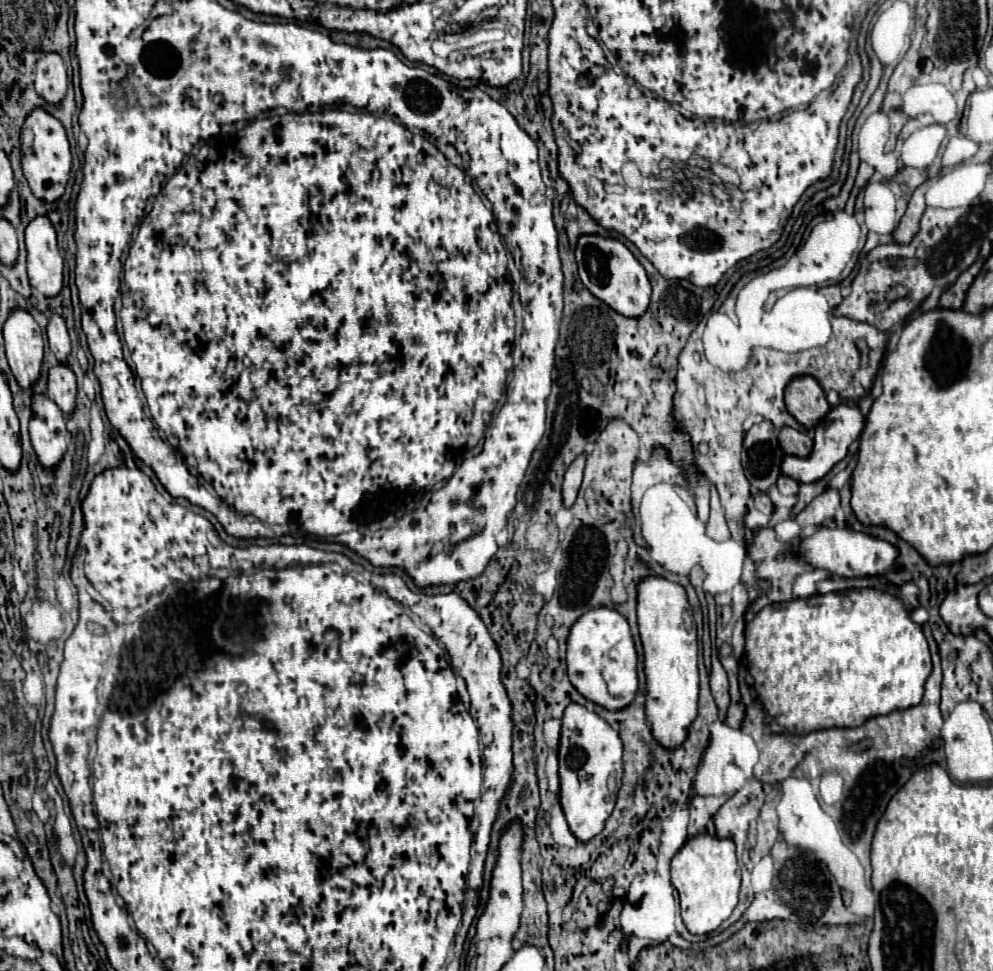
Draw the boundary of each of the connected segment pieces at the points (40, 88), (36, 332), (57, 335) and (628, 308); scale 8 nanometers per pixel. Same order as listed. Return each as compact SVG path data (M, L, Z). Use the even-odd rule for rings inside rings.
M46 52L44 58L36 62L36 80L34 80L36 92L44 96L50 104L58 104L68 86L68 76L66 76L66 66L56 52Z
M12 308L4 322L4 340L8 364L24 388L36 382L40 376L40 364L44 356L42 330L30 312Z
M56 312L50 314L48 326L46 326L46 334L48 334L50 350L56 354L58 362L66 362L66 356L70 354L70 338L68 338L68 330L66 330L64 318L60 314L56 314Z
M582 234L574 252L580 280L596 298L610 304L610 308L614 308L616 312L622 312L622 316L642 316L642 312L646 312L650 302L650 282L646 270L620 240Z

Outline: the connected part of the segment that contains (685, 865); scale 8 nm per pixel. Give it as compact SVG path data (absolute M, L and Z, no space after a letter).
M708 834L688 838L688 842L672 858L670 876L674 888L680 894L682 920L690 934L714 932L724 920L730 918L738 904L740 868L732 840L718 840Z

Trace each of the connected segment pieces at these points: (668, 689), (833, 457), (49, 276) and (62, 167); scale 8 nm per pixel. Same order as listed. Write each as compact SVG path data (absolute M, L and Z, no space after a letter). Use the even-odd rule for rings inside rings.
M650 574L638 582L638 626L644 646L646 672L646 716L652 722L654 738L676 748L686 740L688 726L696 716L698 702L698 642L696 622L684 586Z
M840 404L836 408L832 408L824 422L820 422L816 426L816 436L814 436L814 448L810 452L810 456L806 458L794 458L794 456L786 456L782 460L782 466L780 466L780 474L782 476L790 476L798 482L816 482L816 480L822 480L834 464L838 464L846 454L848 454L848 446L860 436L862 432L862 426L864 426L864 420L862 420L862 414L858 408L848 408L846 404Z
M36 216L24 232L30 284L44 296L56 296L62 290L64 264L52 222L48 216Z
M36 106L28 116L26 116L26 126L34 132L34 144L22 156L22 166L24 166L24 176L34 192L34 196L42 200L56 200L64 194L64 186L70 176L70 164L72 164L72 154L70 154L70 144L66 138L66 130L58 118L54 118L48 110Z

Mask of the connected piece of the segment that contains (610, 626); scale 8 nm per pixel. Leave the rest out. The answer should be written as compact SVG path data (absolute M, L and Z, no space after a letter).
M596 606L584 612L570 628L566 650L568 678L572 686L590 702L608 710L626 708L638 688L636 676L636 648L630 634L628 620L614 608Z

